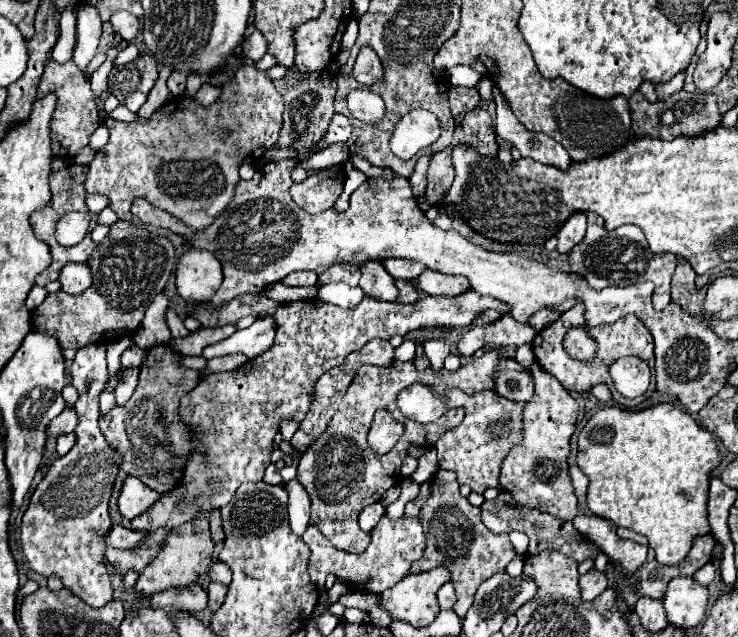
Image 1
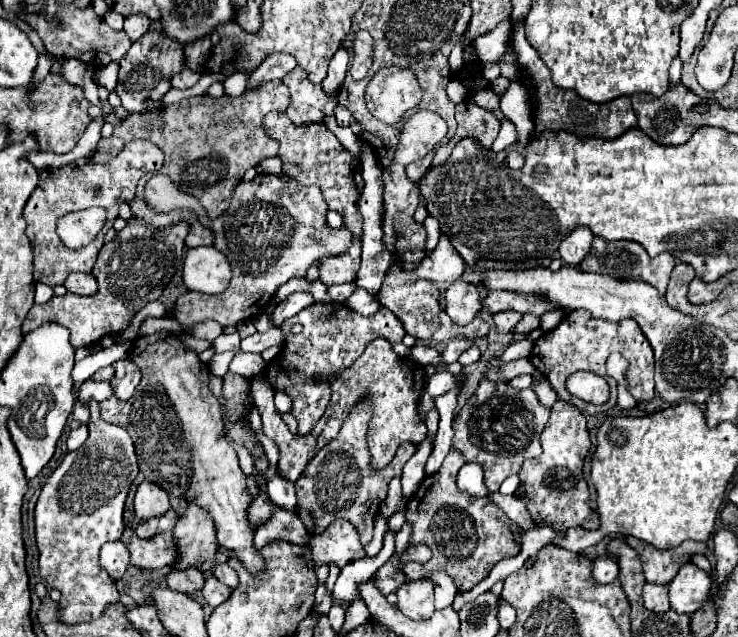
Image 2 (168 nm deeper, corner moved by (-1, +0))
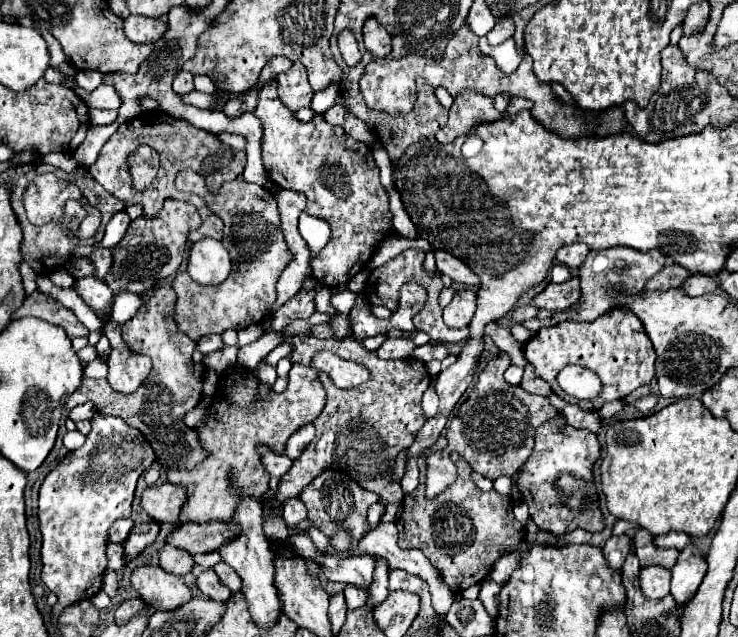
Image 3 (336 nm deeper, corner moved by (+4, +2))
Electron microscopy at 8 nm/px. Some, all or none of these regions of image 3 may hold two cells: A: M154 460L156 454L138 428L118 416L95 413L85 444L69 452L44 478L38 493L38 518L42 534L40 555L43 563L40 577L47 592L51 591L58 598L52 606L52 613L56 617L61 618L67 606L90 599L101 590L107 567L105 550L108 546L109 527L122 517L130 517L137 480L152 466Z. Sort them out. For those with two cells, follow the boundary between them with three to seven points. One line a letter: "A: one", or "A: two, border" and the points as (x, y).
A: one

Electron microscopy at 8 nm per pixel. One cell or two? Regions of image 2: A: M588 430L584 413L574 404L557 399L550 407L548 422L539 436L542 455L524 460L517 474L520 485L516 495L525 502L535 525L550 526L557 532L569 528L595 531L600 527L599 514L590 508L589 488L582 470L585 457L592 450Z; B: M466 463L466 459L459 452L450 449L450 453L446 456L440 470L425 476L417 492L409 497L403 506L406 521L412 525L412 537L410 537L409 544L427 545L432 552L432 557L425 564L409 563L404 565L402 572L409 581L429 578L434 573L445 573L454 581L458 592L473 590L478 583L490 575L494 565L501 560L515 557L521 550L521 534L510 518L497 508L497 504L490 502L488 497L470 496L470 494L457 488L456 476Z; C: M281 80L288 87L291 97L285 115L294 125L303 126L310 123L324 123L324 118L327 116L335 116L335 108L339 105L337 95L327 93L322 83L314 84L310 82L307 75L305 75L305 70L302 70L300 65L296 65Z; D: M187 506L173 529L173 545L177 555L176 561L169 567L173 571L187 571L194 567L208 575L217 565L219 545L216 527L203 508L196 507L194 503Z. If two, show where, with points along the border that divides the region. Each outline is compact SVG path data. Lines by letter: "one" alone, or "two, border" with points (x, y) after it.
A: one
B: one
C: one
D: one

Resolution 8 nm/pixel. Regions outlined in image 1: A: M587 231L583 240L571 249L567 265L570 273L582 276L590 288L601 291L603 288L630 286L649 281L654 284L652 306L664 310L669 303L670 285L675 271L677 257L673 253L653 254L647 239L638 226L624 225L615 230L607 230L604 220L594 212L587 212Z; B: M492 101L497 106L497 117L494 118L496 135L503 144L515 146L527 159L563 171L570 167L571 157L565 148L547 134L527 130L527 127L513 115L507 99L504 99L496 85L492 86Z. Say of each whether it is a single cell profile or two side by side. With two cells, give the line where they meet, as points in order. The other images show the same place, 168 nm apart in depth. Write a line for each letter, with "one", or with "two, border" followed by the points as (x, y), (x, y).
A: one
B: one

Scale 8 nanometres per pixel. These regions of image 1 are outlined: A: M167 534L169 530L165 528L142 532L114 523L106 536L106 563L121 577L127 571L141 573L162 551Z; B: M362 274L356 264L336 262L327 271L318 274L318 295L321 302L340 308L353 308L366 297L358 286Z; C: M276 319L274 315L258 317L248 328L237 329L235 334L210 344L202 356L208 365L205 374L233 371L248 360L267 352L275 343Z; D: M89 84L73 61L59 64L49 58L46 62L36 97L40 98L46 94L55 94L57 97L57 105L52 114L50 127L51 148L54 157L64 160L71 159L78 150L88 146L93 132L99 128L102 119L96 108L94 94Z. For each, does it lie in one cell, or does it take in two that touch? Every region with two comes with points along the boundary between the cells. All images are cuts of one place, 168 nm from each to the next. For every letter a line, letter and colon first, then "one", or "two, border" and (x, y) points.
A: two, border (147, 532), (144, 540), (137, 547), (108, 547)
B: two, border (318, 285), (344, 282), (351, 286), (357, 286)
C: two, border (250, 358), (240, 352), (234, 352), (232, 354), (212, 357), (208, 361)
D: one

